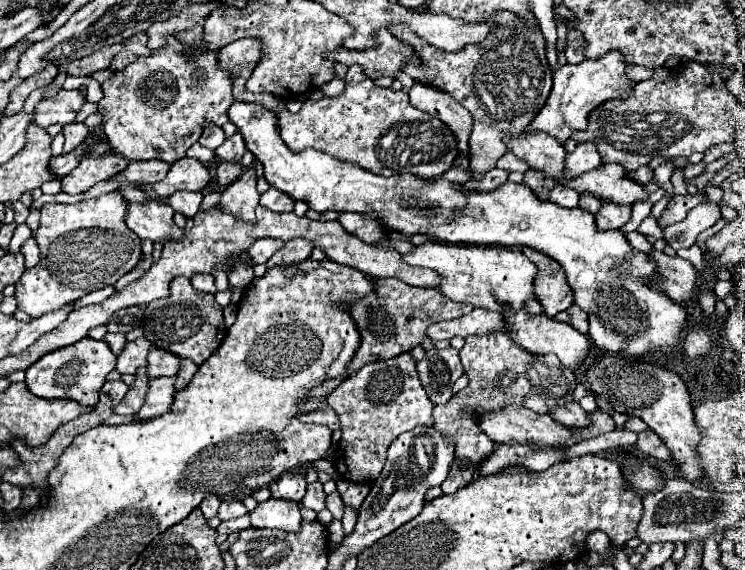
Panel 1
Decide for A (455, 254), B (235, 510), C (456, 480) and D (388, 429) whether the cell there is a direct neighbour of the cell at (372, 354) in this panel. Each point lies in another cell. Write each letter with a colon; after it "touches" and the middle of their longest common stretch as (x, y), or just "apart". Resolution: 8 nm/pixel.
A: touches (451, 299)
B: apart
C: apart
D: touches (361, 368)

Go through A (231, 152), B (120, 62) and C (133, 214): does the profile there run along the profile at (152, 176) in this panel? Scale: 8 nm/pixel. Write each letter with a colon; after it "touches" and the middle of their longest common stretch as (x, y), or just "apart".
A: apart
B: apart
C: apart

